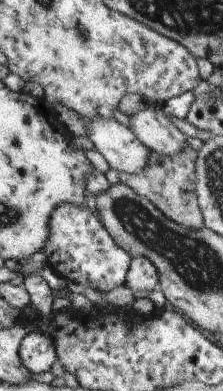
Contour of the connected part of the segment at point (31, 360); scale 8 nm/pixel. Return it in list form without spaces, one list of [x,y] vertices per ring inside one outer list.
[[[28,332],[21,340],[18,355],[31,374],[47,372],[56,361],[56,350],[51,338],[43,333]]]

